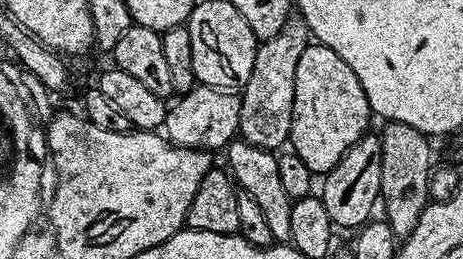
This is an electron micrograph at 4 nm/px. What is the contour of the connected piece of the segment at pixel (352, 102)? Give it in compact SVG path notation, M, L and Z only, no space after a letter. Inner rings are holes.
M311 44L299 56L299 64L295 68L295 96L293 97L293 119L291 120L291 132L289 142L292 153L307 164L307 168L314 176L324 176L329 173L335 164L358 142L370 129L369 118L371 111L369 101L351 68L347 68L347 63L339 60L331 48L320 44Z

